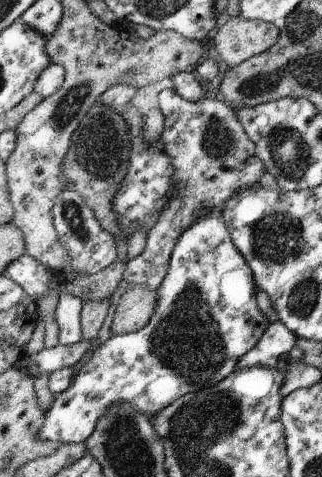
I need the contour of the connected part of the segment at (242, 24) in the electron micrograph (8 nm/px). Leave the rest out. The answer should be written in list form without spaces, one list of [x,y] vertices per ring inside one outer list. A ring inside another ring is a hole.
[[[231,17],[214,38],[214,46],[228,68],[244,63],[273,47],[281,30],[274,24],[258,20]]]

